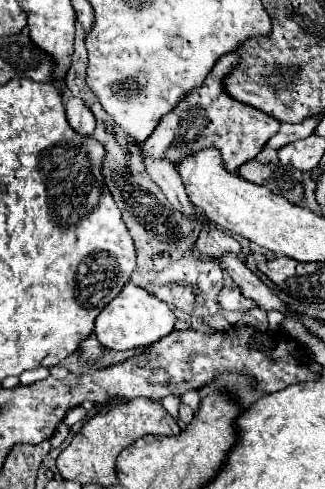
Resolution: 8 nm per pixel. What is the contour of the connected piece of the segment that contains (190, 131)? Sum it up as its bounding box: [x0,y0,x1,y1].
[142,53,280,171]

